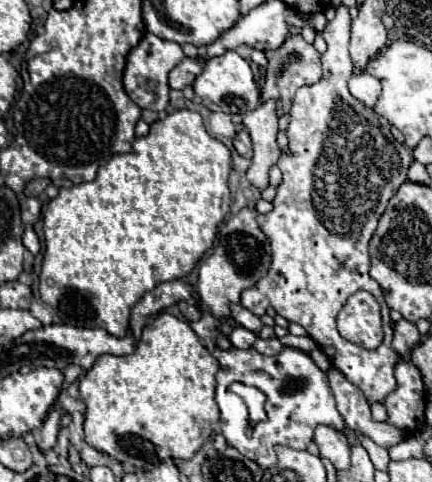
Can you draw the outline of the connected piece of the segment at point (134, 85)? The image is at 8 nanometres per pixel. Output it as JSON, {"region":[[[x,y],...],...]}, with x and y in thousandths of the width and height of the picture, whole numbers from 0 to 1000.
{"region":[[[336,68],[336,77],[322,85],[322,93],[294,114],[294,139],[289,139],[289,193],[299,197],[303,210],[313,210],[326,226],[350,226],[350,230],[382,230],[391,214],[391,176],[387,176],[387,156],[391,147],[424,122],[424,102],[419,93],[400,85],[382,85],[373,77],[359,77],[350,68]]]}

